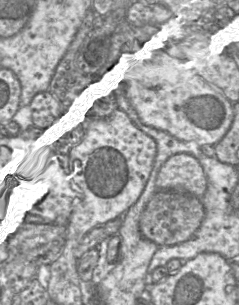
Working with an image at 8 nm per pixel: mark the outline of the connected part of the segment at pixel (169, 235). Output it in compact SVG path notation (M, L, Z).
M157 190L146 204L139 221L141 235L158 246L172 246L190 239L199 229L205 216L200 198L170 190Z

